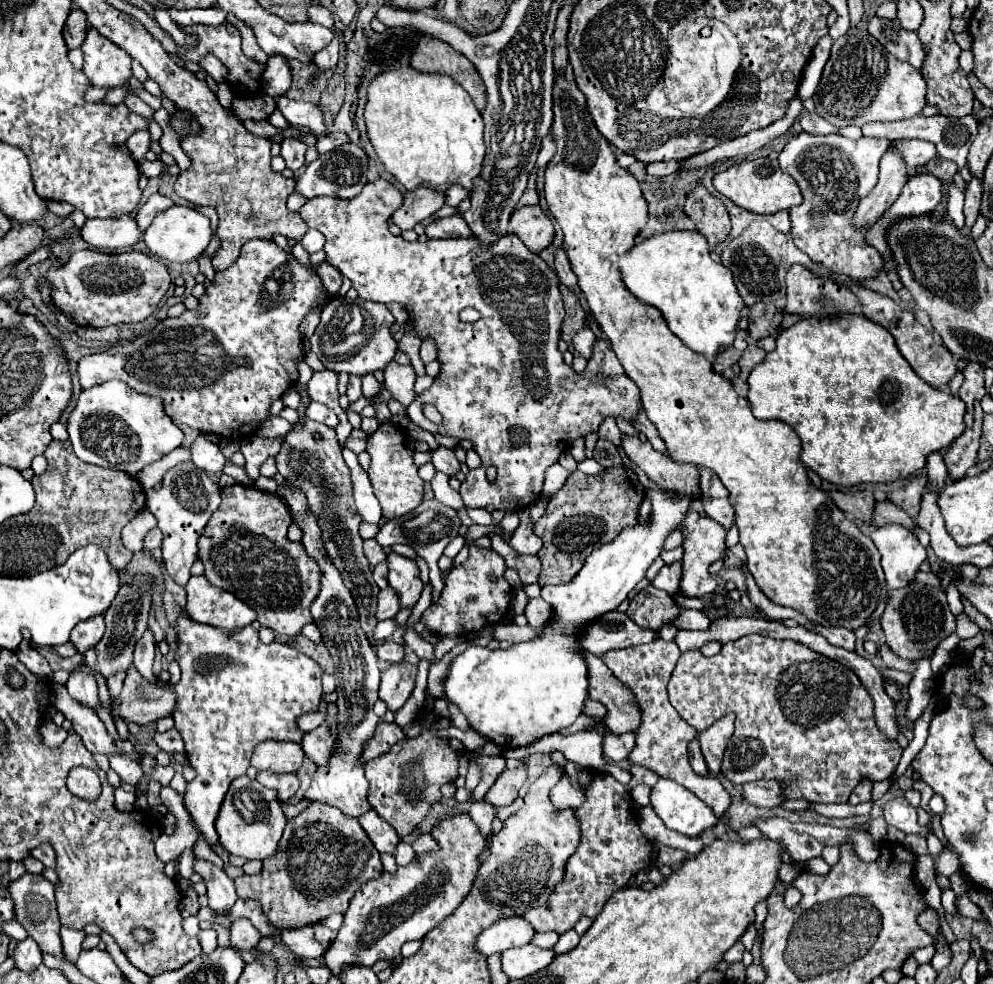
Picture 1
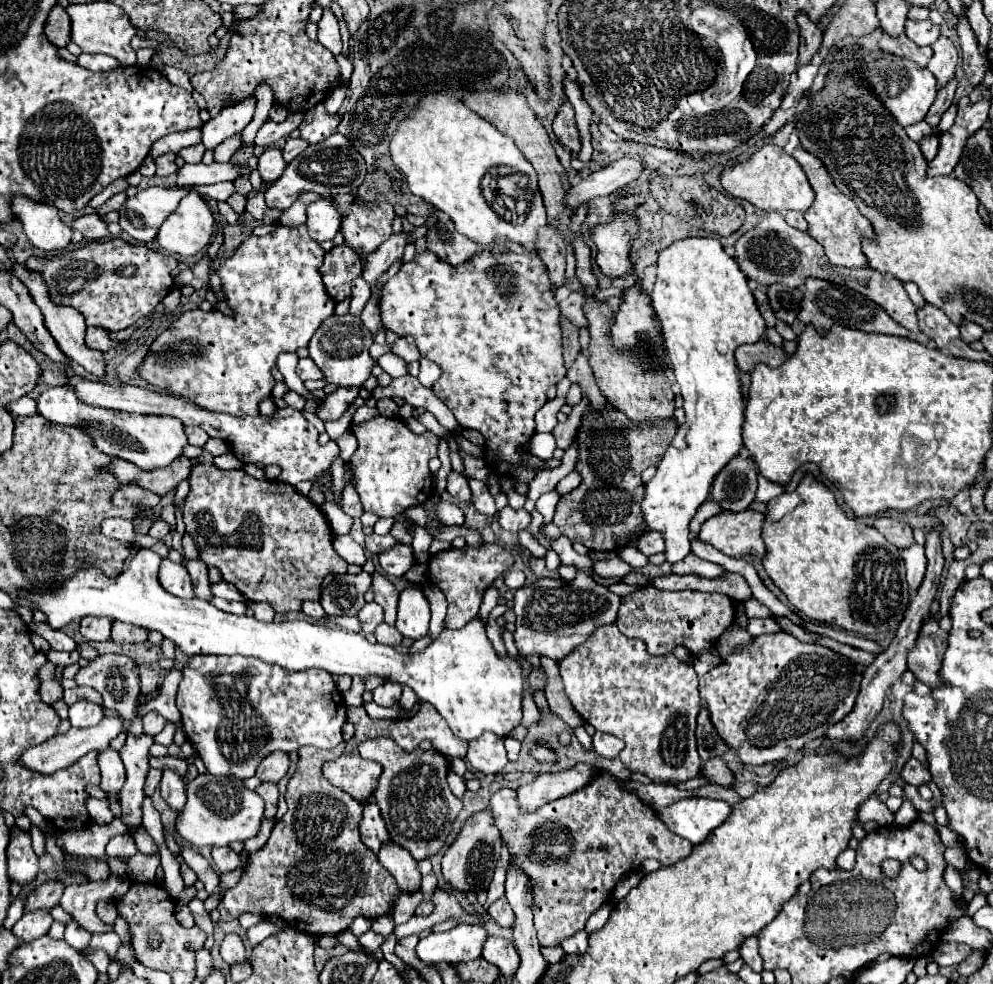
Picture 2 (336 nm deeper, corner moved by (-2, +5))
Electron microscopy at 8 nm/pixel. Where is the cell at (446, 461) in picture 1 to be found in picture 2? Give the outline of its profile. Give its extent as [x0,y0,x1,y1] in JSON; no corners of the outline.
[446,472,472,502]

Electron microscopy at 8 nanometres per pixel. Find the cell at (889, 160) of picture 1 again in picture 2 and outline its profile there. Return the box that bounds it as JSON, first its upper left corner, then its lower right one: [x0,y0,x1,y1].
[928,36,958,88]

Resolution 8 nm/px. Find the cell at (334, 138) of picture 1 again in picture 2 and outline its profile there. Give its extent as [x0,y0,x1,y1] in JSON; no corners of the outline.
[282,138,308,162]

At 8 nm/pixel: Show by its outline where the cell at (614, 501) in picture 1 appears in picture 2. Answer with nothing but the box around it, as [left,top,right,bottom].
[554,404,678,552]

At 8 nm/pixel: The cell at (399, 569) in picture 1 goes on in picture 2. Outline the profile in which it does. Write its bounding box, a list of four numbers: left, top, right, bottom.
[396,588,430,640]

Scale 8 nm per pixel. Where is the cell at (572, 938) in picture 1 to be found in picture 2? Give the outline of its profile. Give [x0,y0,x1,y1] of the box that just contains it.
[562,930,588,954]

